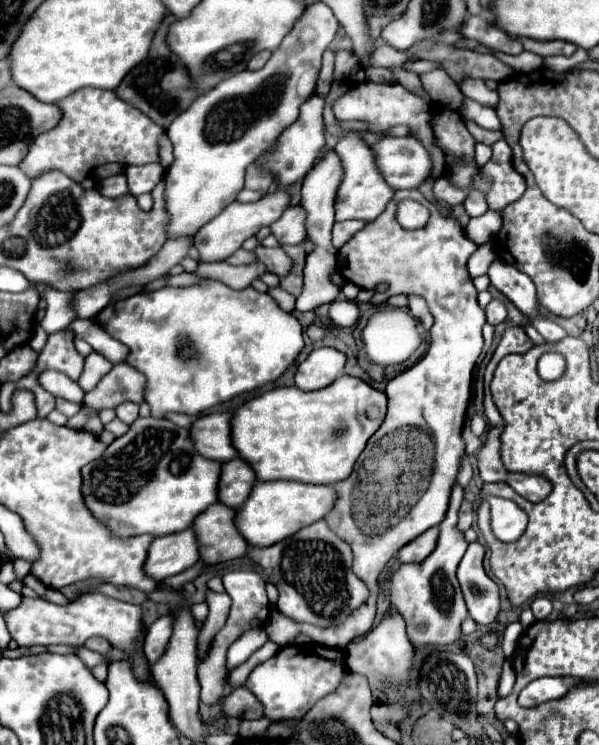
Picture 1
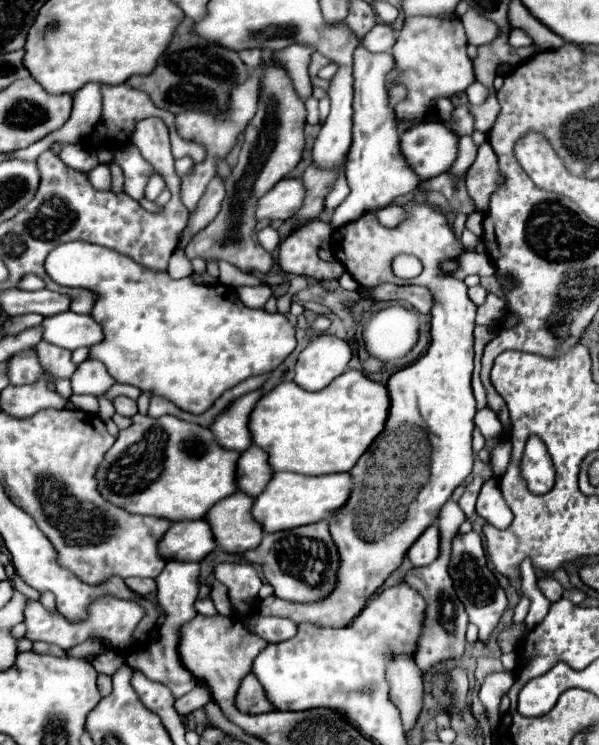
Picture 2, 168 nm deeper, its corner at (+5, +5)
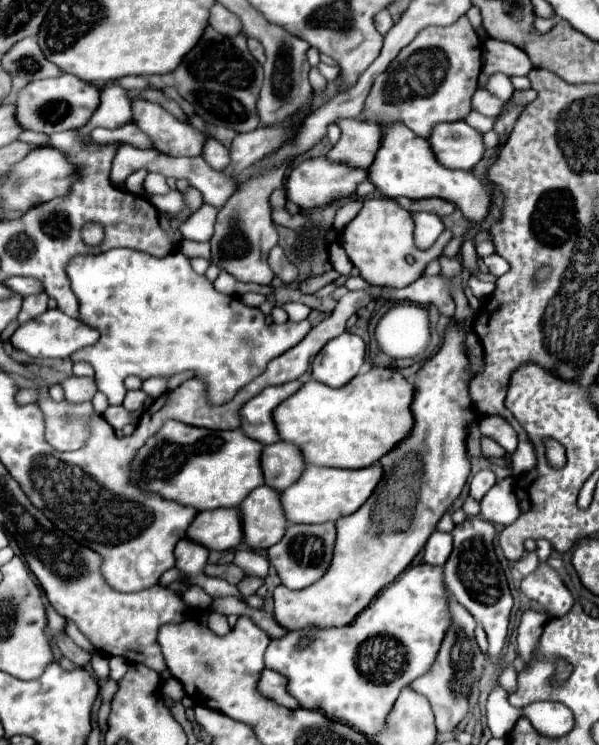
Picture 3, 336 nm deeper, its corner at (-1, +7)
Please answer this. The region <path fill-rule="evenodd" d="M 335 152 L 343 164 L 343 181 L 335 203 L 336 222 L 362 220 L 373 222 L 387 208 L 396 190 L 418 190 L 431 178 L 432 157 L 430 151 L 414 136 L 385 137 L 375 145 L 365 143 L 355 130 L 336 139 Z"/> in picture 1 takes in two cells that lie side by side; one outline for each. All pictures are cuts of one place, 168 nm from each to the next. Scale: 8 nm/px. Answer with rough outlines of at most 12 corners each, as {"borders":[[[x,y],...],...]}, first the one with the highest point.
{"borders":[[[355,130],[332,147],[344,170],[336,222],[373,222],[396,190]],[[387,136],[372,148],[394,190],[431,178],[430,151],[414,136]]]}

